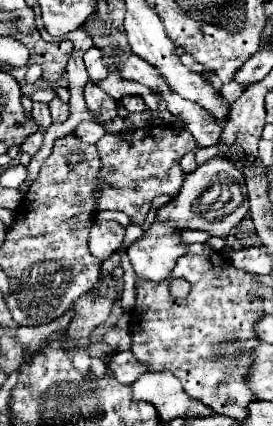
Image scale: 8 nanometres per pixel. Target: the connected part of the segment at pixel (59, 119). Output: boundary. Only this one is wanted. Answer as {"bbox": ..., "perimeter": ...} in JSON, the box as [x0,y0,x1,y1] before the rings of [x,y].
{"bbox":[50,97,68,123],"perimeter":[[[54,97],[50,103],[50,113],[54,123],[64,123],[68,119],[68,103],[64,103],[60,97]]]}

